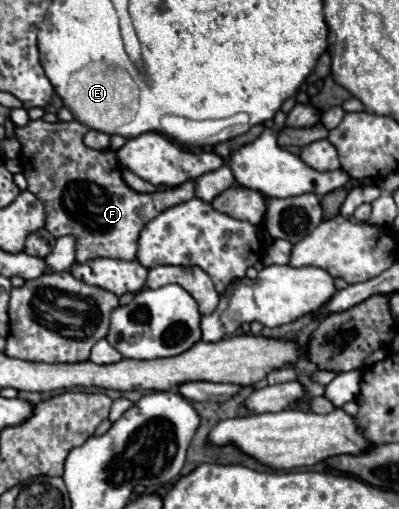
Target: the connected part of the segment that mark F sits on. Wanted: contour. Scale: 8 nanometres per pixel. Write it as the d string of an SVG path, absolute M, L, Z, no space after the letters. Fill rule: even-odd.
M30 120L26 126L16 128L16 138L22 146L18 160L28 180L28 190L44 204L44 228L54 238L76 238L76 262L92 258L134 260L140 230L160 212L194 198L194 184L184 182L178 188L154 194L134 192L122 178L116 152L86 148L82 142L86 132L88 128L76 120L54 124ZM48 170L54 170L54 178L48 178Z

